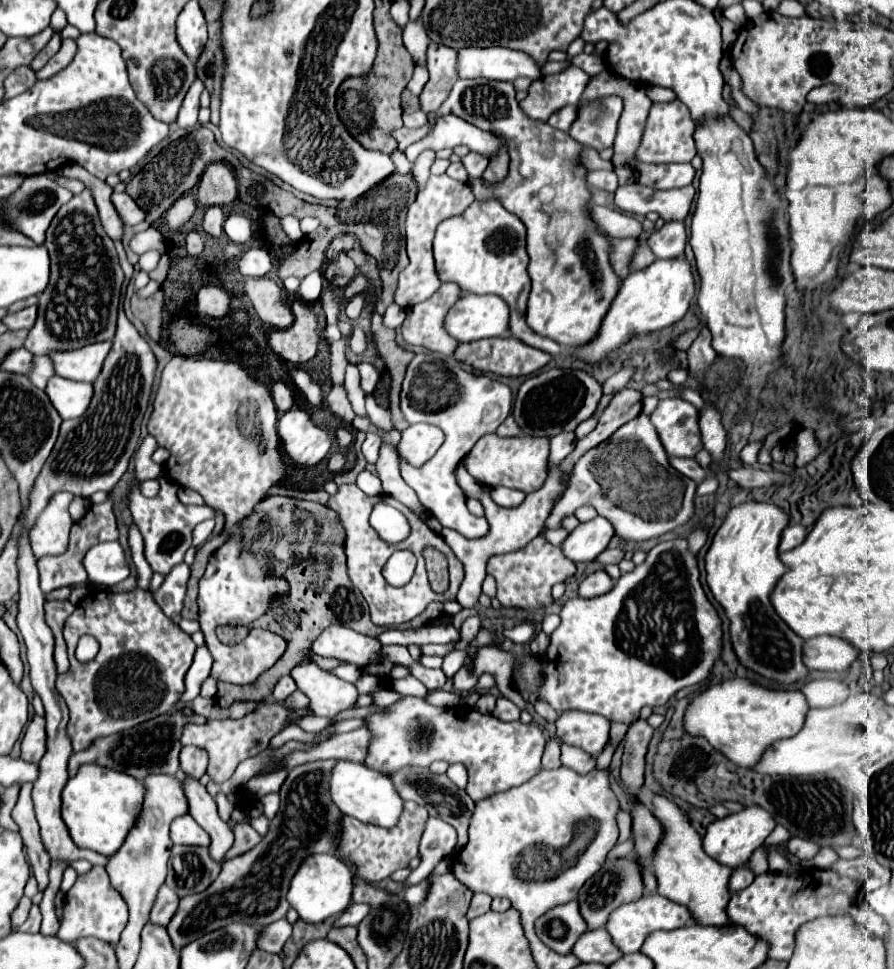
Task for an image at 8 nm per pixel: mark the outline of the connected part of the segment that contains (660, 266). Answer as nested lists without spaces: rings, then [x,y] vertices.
[[[685,257],[679,259],[657,259],[649,267],[633,271],[619,287],[615,299],[611,301],[609,311],[605,313],[601,327],[591,339],[591,343],[585,343],[577,349],[573,349],[573,355],[589,365],[605,361],[611,351],[619,349],[627,341],[631,341],[637,335],[651,333],[657,329],[663,329],[667,325],[677,323],[683,319],[683,315],[689,311],[691,303],[695,299],[695,283],[693,283],[693,273],[691,265],[685,261]]]

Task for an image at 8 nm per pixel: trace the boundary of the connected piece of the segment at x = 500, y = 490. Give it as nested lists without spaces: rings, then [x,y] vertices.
[[[491,487],[491,499],[501,507],[517,507],[523,503],[525,493],[509,487]]]

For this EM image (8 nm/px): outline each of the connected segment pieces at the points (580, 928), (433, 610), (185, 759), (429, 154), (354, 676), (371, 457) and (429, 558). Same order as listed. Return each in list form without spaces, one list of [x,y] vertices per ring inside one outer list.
[[[575,901],[553,907],[535,921],[537,937],[557,953],[571,953],[575,939],[579,939],[583,931],[587,931],[587,923],[583,923]]]
[[[431,602],[423,611],[423,613],[421,613],[411,621],[400,625],[399,627],[397,627],[397,629],[404,631],[407,629],[419,628],[421,626],[424,626],[424,624],[438,619],[442,616],[442,614],[443,605],[441,605],[441,602]]]
[[[195,745],[181,749],[181,769],[187,775],[195,775],[195,779],[201,779],[201,775],[207,771],[207,763],[209,763],[209,757],[205,749]]]
[[[423,151],[421,155],[415,159],[413,169],[411,169],[411,175],[413,175],[413,179],[415,179],[415,183],[417,183],[419,189],[425,187],[425,183],[427,183],[427,179],[429,179],[429,167],[433,165],[435,159],[436,153],[434,151]]]
[[[339,665],[331,673],[343,681],[349,681],[349,683],[355,683],[361,677],[361,669],[355,665]]]
[[[367,431],[367,439],[365,439],[365,443],[363,443],[363,455],[365,455],[367,463],[371,463],[371,465],[375,463],[375,459],[379,457],[379,445],[381,445],[379,435]]]
[[[425,547],[423,549],[423,557],[425,557],[425,563],[427,563],[431,587],[437,593],[447,591],[447,587],[449,587],[449,573],[447,573],[447,559],[445,559],[445,555],[441,551],[433,549],[433,547]]]

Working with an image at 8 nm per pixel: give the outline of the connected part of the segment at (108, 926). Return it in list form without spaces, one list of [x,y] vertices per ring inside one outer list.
[[[93,867],[89,873],[79,875],[75,885],[67,893],[63,921],[57,937],[63,939],[65,943],[75,943],[81,937],[97,937],[115,945],[119,943],[125,925],[127,925],[127,905],[123,903],[119,893],[111,891],[111,883],[107,883],[105,869]]]

